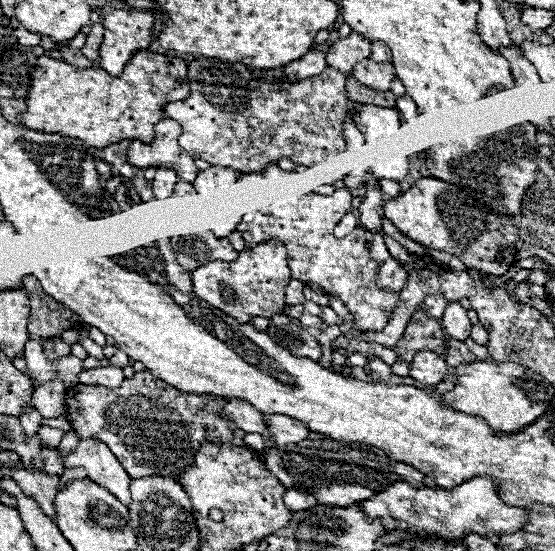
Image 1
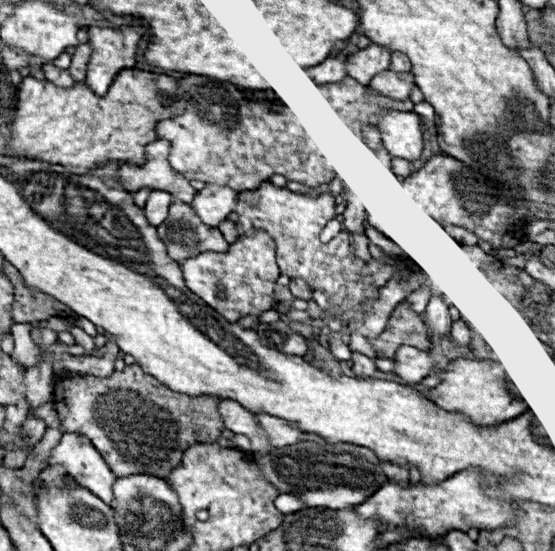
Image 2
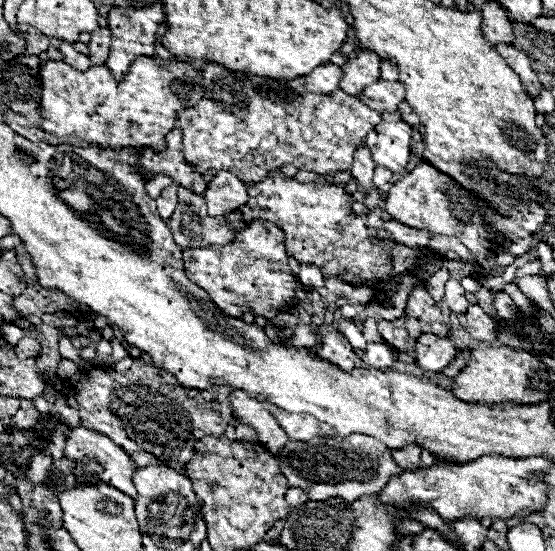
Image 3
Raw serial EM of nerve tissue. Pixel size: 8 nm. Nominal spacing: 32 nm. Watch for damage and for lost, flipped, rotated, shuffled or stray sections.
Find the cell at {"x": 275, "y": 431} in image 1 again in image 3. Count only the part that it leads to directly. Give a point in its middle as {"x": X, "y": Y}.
{"x": 299, "y": 428}

